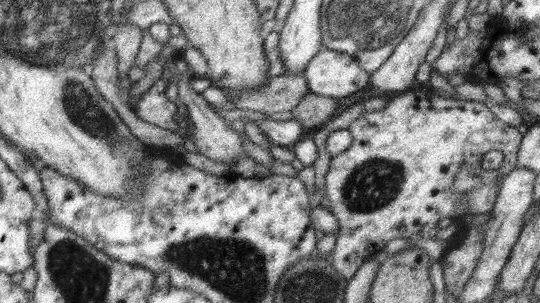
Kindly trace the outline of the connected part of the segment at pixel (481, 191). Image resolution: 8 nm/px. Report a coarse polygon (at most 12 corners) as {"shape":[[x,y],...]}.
{"shape":[[409,90],[362,113],[324,176],[344,280],[394,237],[490,212],[460,167],[521,137],[485,104]]}

